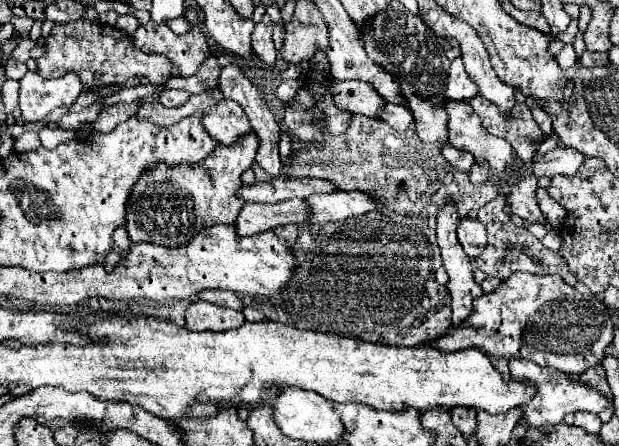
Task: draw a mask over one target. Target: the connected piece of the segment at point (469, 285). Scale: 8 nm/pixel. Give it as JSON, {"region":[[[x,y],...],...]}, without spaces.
{"region":[[[444,204],[444,208],[440,210],[440,216],[438,216],[438,226],[436,226],[436,234],[438,234],[438,246],[442,250],[442,260],[444,260],[444,268],[448,272],[448,290],[450,290],[450,296],[452,296],[452,322],[454,326],[462,324],[474,310],[472,302],[474,298],[482,296],[484,290],[482,286],[474,280],[474,268],[472,268],[472,260],[464,254],[464,250],[460,248],[460,242],[456,238],[456,224],[458,224],[458,216],[456,216],[456,208],[452,208],[452,204]]]}

